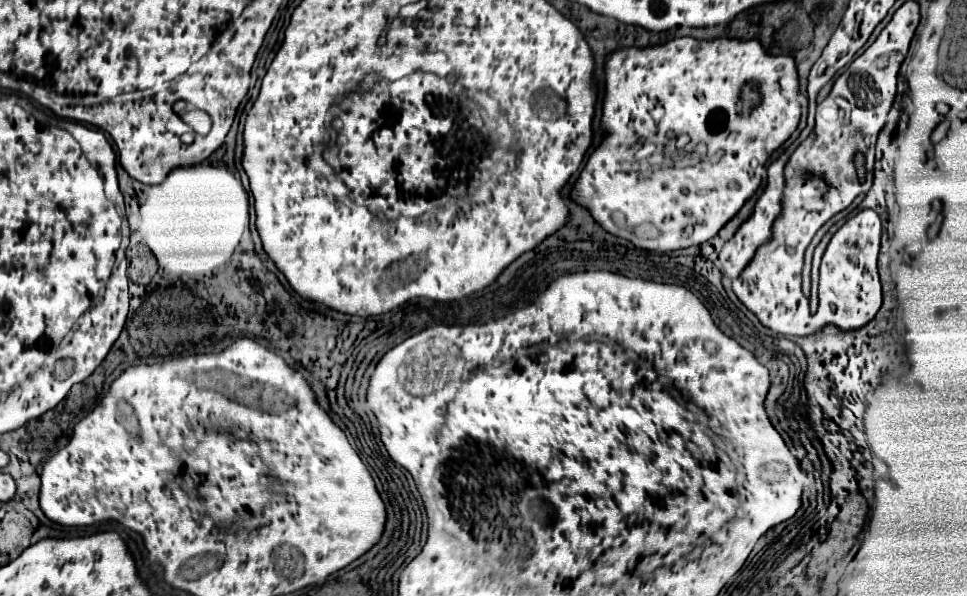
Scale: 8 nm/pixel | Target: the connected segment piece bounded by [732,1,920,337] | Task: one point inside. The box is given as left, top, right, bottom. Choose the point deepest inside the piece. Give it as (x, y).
(821, 180)

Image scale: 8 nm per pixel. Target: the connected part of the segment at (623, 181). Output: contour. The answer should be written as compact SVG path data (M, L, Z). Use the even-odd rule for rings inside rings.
M682 37L648 49L620 49L606 57L606 97L602 115L606 139L596 151L592 151L576 181L572 197L580 205L588 207L592 217L602 223L606 231L632 241L640 249L664 253L700 245L712 239L758 191L768 157L796 131L800 109L798 71L794 59L788 55L766 55L758 41ZM780 67L784 69L784 77L774 77L772 73ZM746 83L758 87L760 93L760 101L750 107L748 115L740 109L740 95ZM658 105L664 109L664 121L654 121L650 115L650 111ZM666 131L688 133L690 143L676 153L658 151L652 157L638 161L636 153L646 147L646 143L654 141L656 135L664 135Z

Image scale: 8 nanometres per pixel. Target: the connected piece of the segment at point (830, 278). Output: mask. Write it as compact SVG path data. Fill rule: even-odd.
M864 209L858 215L854 215L852 219L848 219L830 239L824 257L822 257L822 265L819 268L819 286L818 298L819 305L816 313L822 313L822 309L830 309L830 317L822 317L822 325L820 321L814 321L818 329L822 329L824 325L832 323L836 327L840 327L842 331L854 331L864 327L880 309L882 305L882 287L880 287L880 279L878 279L878 269L876 269L876 261L878 261L878 247L880 247L880 217L876 211L872 209Z

